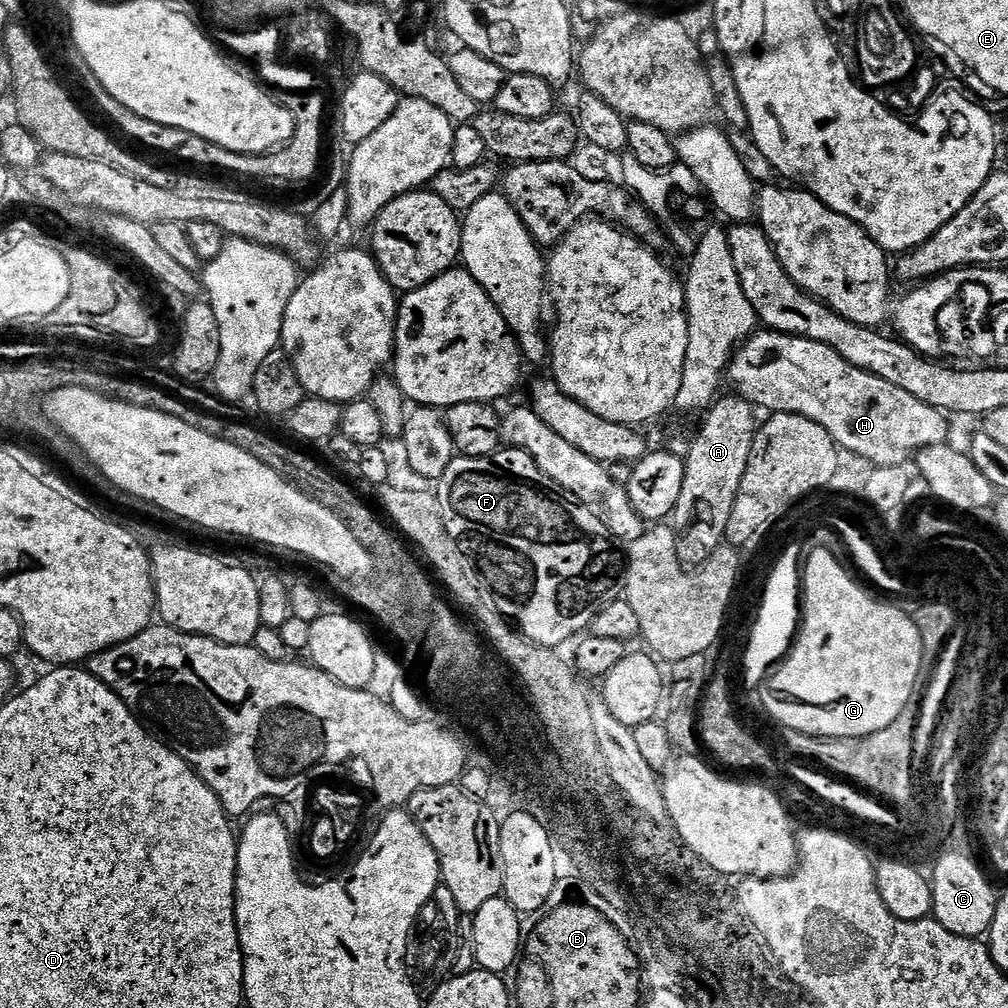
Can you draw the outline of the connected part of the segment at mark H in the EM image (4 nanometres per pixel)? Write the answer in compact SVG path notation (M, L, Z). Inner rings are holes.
M757 330L740 345L726 376L736 387L733 389L757 409L810 418L845 453L853 452L877 468L903 468L923 448L949 439L945 413L918 402L914 394L906 394L886 378L850 366L838 350L822 342L810 342L810 338Z

